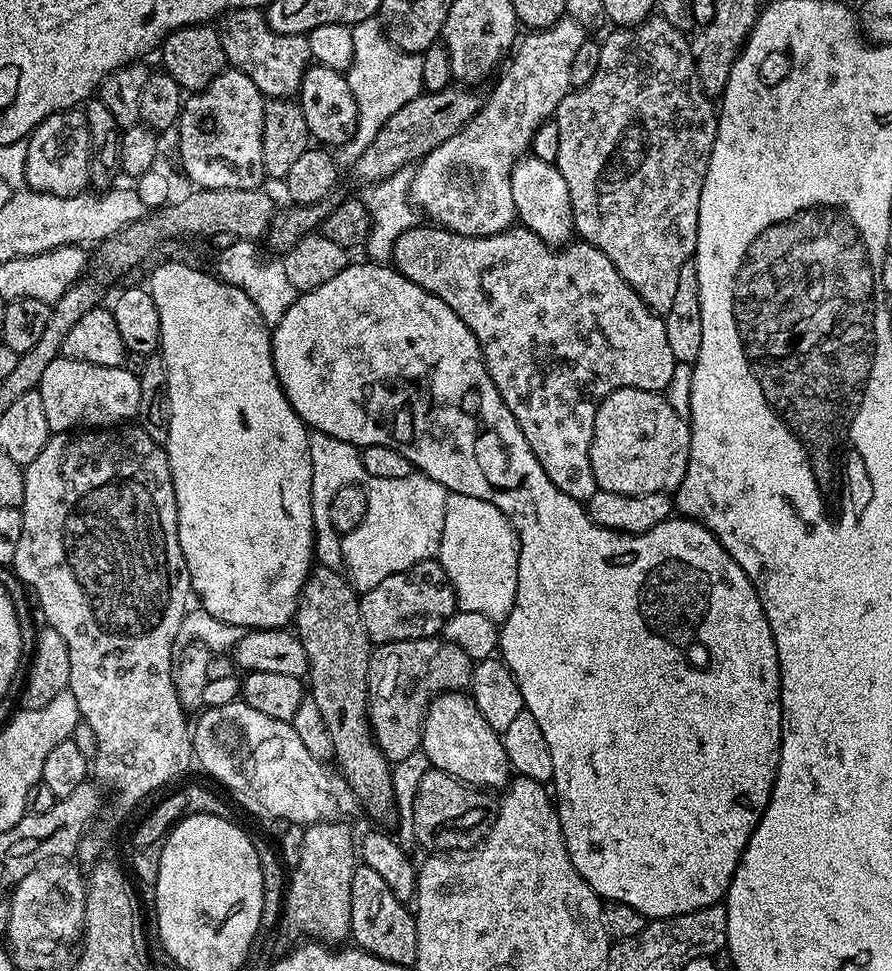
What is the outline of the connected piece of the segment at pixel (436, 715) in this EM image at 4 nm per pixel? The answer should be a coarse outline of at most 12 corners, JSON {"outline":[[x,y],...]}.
{"outline":[[467,691],[435,696],[422,756],[477,790],[503,789],[501,733]]}

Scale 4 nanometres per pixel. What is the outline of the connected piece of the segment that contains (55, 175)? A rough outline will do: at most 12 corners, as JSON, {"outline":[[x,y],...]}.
{"outline":[[83,111],[50,114],[27,137],[31,188],[78,196],[92,140]]}

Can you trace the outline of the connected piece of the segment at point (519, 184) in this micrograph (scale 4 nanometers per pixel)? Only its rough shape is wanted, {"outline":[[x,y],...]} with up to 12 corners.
{"outline":[[528,154],[512,168],[519,223],[542,242],[573,239],[566,178]]}

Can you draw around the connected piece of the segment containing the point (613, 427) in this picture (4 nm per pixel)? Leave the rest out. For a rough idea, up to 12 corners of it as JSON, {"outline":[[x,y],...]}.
{"outline":[[619,388],[594,418],[610,494],[675,493],[692,430],[667,395]]}

